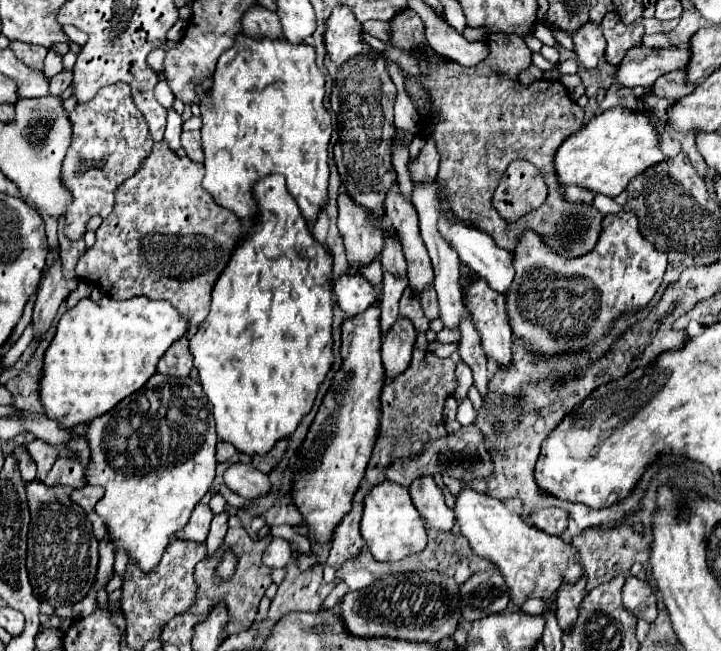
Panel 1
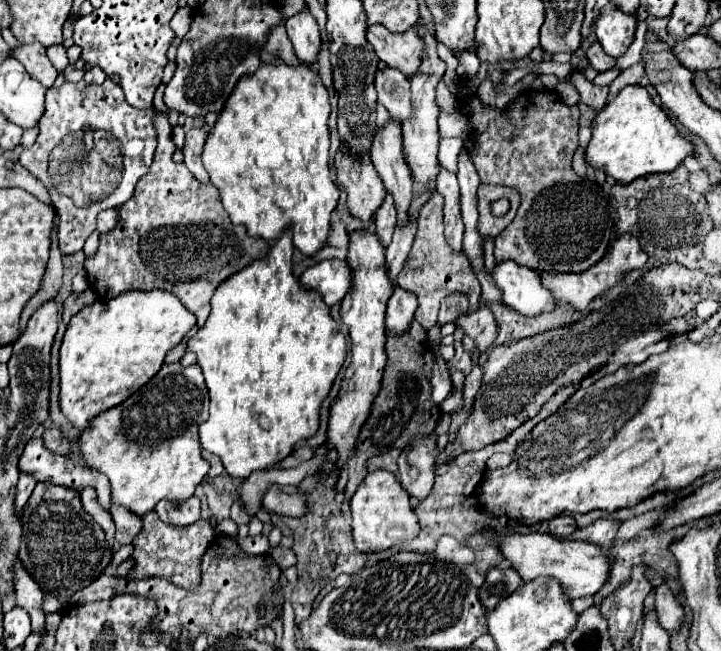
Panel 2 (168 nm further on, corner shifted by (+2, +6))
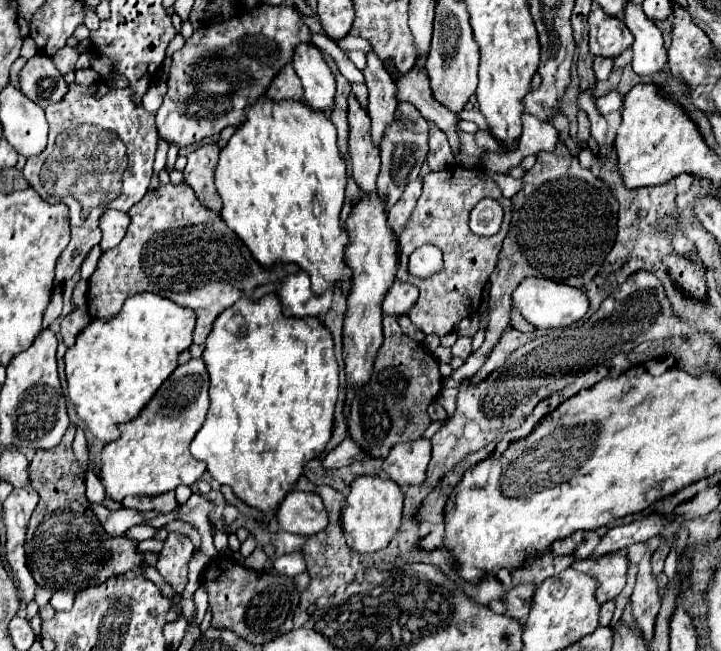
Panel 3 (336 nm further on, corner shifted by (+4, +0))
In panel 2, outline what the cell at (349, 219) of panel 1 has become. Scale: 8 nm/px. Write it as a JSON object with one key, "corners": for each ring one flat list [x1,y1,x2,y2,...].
{"corners":[[346,147,338,149,336,155,336,179,338,185,346,189,346,207,352,217,368,221,382,205,386,191,370,161,370,157,350,157]]}

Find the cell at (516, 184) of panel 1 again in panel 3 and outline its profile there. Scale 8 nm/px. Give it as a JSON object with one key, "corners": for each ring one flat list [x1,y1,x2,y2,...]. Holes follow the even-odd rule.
{"corners":[[450,165,444,171,424,175,422,195,420,195,412,215,408,217,404,231,398,239,400,241,400,265,398,265,398,275,396,275,398,281,414,283,420,291,418,301,408,311,410,321,420,331,424,331,426,335,444,337,446,333,454,331,456,325,464,317,478,313,480,301,482,301,482,289,488,283,488,277,496,267,502,241,508,233,510,211,512,211,510,199,506,199,500,193,496,181,488,173,484,173,482,169,476,169,476,167,466,169,460,165],[484,197,498,201,504,209,502,227,492,237,478,237,468,227,470,211],[424,243,432,243,432,245,440,247,440,251,444,255,444,267,438,273,422,279,422,277,414,277,408,271,408,257,416,247,420,247]]}

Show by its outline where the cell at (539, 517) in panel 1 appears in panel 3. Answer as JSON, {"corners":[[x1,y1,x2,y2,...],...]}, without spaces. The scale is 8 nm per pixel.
{"corners":[[578,531,578,533,570,535,570,539,560,539,560,541,552,543,550,551,552,551,554,555,572,555,572,553,576,551,576,547,578,547,584,539,586,539,586,537,584,537,584,533,582,533,582,531]]}

